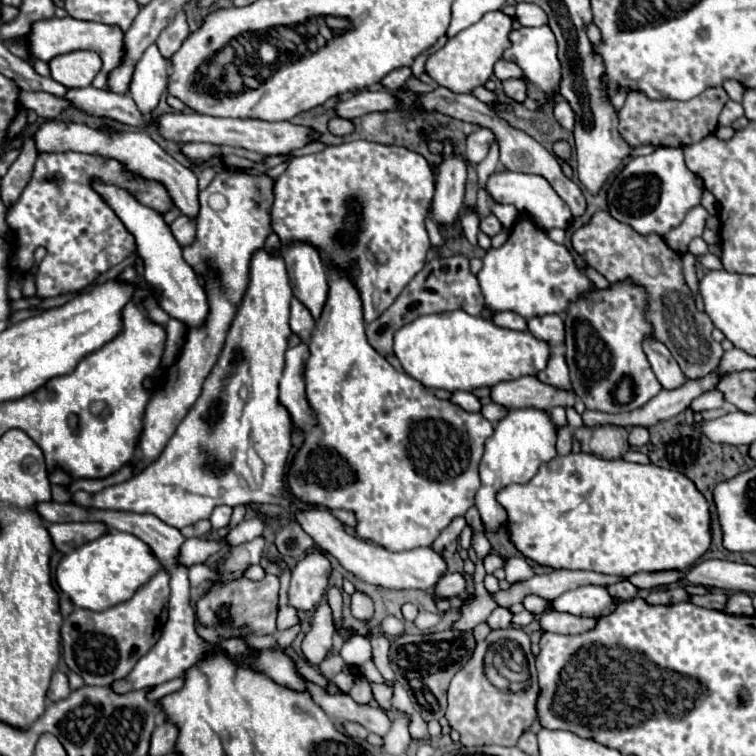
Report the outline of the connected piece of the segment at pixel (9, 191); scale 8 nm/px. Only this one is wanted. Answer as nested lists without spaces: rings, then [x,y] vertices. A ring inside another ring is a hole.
[[[33,138],[23,140],[23,148],[19,158],[9,166],[7,174],[1,178],[1,200],[9,208],[11,204],[19,202],[19,196],[23,194],[23,188],[31,182],[33,164],[37,160],[37,150]]]

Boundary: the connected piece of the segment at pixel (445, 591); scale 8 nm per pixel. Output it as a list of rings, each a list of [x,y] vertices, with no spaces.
[[[449,574],[449,576],[441,578],[441,582],[435,586],[433,600],[435,600],[435,596],[443,596],[443,598],[455,596],[465,589],[466,584],[467,580],[463,574]]]

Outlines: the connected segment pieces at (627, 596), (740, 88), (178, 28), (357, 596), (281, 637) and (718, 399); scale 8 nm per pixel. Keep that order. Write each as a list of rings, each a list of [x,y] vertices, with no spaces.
[[[625,580],[625,582],[617,582],[617,584],[609,586],[609,594],[615,600],[631,600],[637,596],[637,588]]]
[[[737,80],[735,82],[725,82],[723,84],[723,88],[725,88],[725,92],[729,94],[729,98],[731,100],[735,100],[735,102],[741,102],[741,98],[743,98],[743,92],[745,92],[745,86],[743,84],[739,84]]]
[[[179,10],[177,16],[173,18],[173,22],[161,32],[161,36],[157,38],[157,46],[161,50],[161,54],[165,58],[171,58],[173,52],[179,50],[179,46],[183,44],[183,40],[189,36],[189,24],[187,24],[187,14],[185,10]]]
[[[355,590],[355,594],[351,596],[351,612],[355,618],[363,620],[363,622],[369,622],[371,616],[373,616],[373,600],[369,598],[369,594],[361,592],[361,590]]]
[[[291,628],[291,630],[281,630],[281,632],[275,632],[273,636],[275,636],[275,640],[277,640],[277,644],[283,648],[283,646],[291,646],[291,642],[293,642],[293,638],[297,636],[297,630],[299,628]]]
[[[705,392],[703,396],[697,396],[691,404],[689,410],[691,412],[703,412],[703,410],[711,410],[711,408],[721,408],[723,406],[723,394],[721,392]]]

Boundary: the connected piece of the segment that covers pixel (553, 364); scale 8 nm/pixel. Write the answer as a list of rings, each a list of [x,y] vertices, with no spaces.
[[[551,354],[549,358],[549,364],[543,372],[539,372],[537,376],[541,382],[545,384],[551,384],[553,388],[559,388],[559,390],[565,390],[569,392],[571,390],[571,384],[569,384],[569,370],[567,370],[567,364],[565,364],[565,358],[559,354]]]

